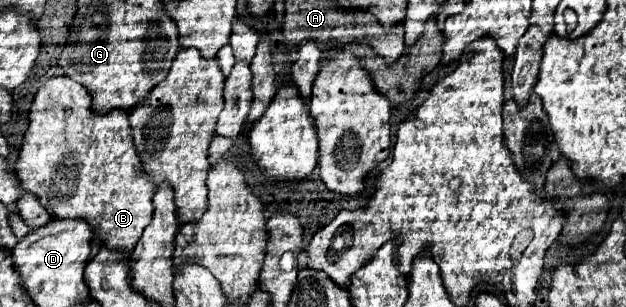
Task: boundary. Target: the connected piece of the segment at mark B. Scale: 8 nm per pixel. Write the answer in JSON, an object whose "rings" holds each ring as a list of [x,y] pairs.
{"rings":[[[54,76],[36,92],[28,118],[30,126],[16,162],[16,172],[24,190],[36,194],[52,218],[84,218],[94,232],[100,234],[104,246],[132,250],[152,218],[152,196],[156,186],[142,170],[142,160],[134,148],[132,128],[128,124],[128,112],[116,108],[98,114],[92,110],[92,94],[82,84],[68,76]]]}

